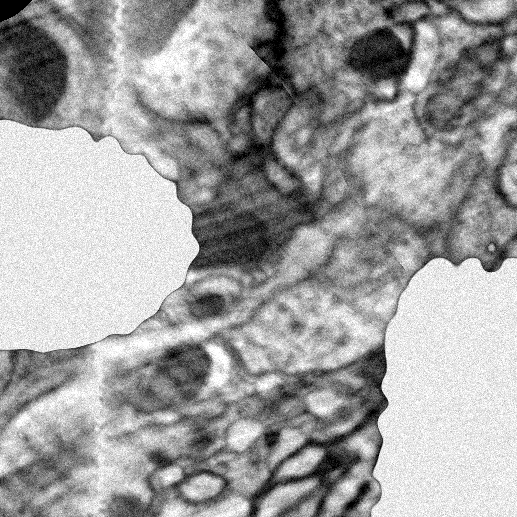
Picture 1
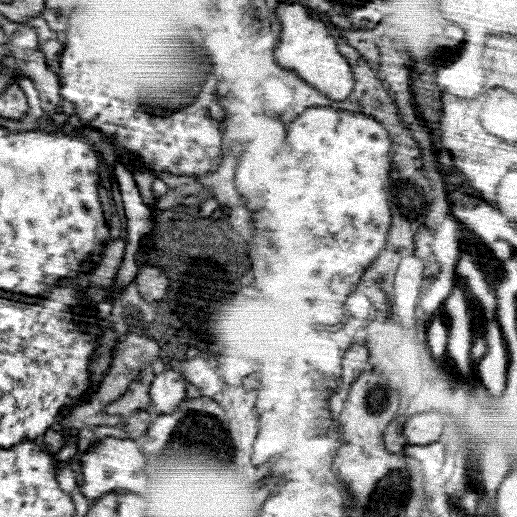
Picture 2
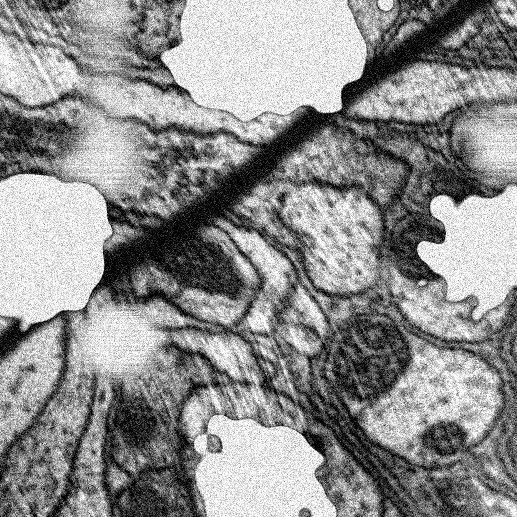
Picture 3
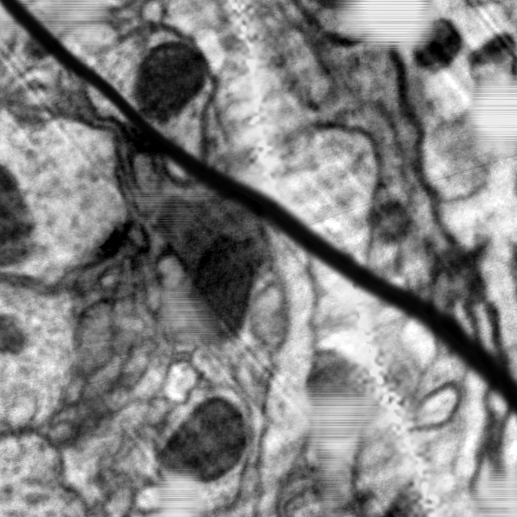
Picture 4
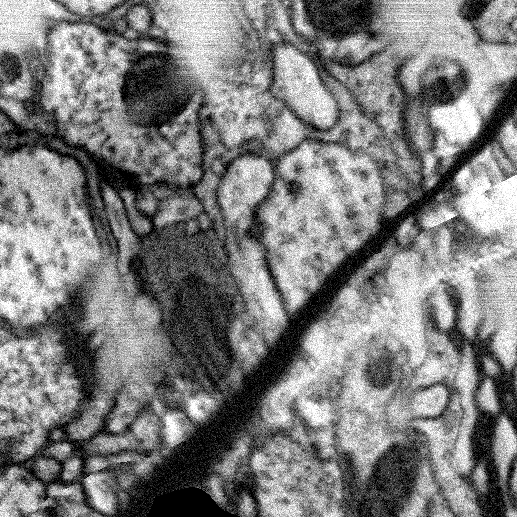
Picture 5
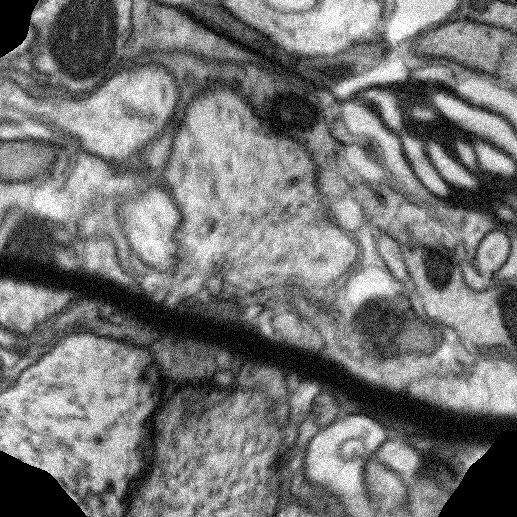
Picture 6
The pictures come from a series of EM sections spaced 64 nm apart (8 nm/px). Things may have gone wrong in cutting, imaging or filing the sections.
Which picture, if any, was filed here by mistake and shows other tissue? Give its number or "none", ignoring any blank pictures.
3

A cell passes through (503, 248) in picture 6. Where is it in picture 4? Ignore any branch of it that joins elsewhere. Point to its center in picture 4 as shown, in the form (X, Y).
(437, 411)

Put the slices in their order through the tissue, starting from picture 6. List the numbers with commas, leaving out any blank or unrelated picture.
6, 2, 5, 4, 1

